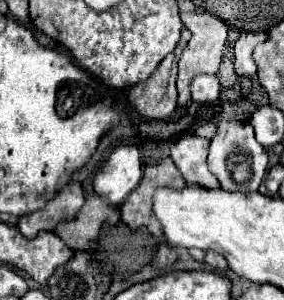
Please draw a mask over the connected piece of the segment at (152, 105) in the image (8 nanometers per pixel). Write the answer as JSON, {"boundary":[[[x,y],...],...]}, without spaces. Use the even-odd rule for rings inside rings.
{"boundary":[[[181,30],[181,38],[177,42],[177,54],[171,52],[169,56],[165,56],[147,82],[135,84],[127,92],[127,100],[139,116],[147,120],[165,120],[175,112],[177,108],[177,88],[175,88],[177,60],[181,56],[181,50],[187,46],[189,38],[191,34],[187,30]]]}

